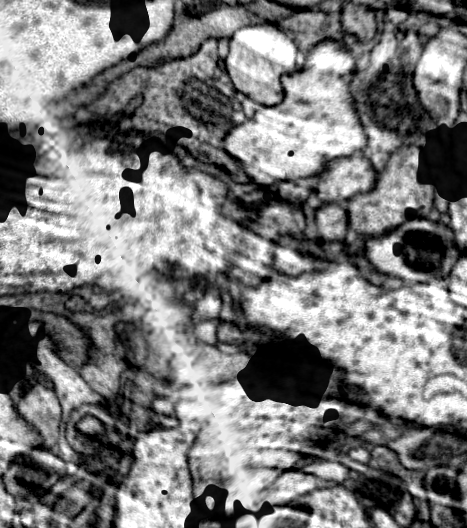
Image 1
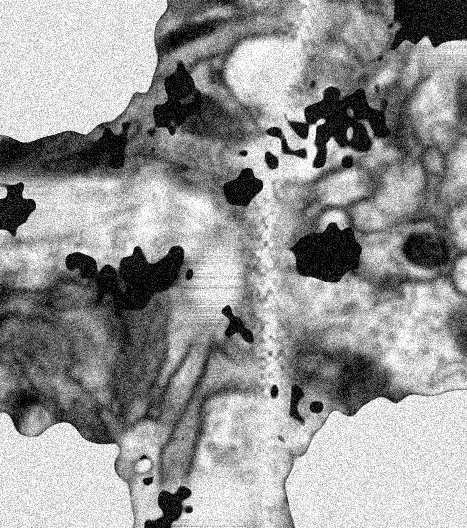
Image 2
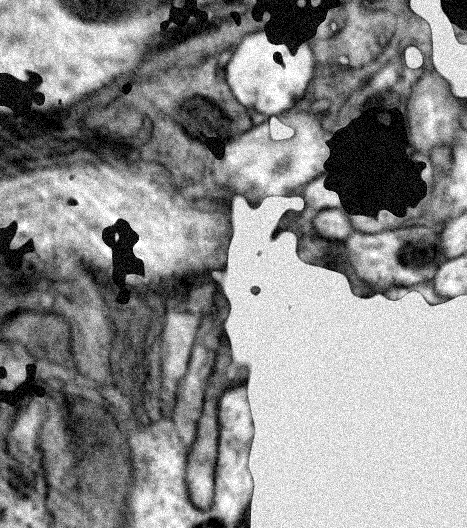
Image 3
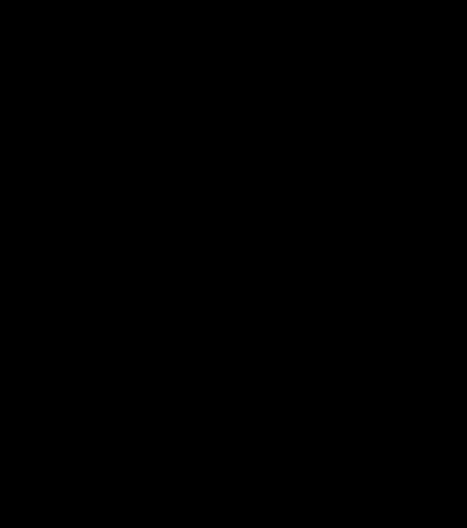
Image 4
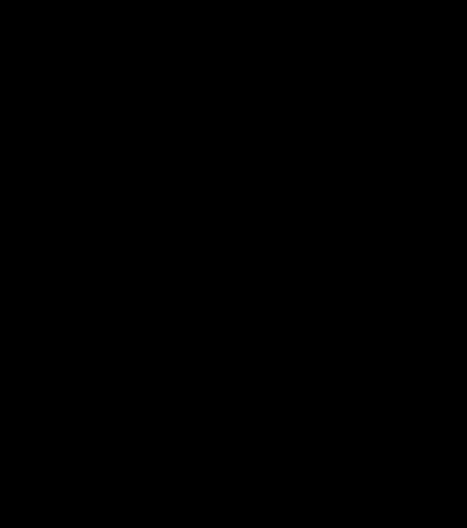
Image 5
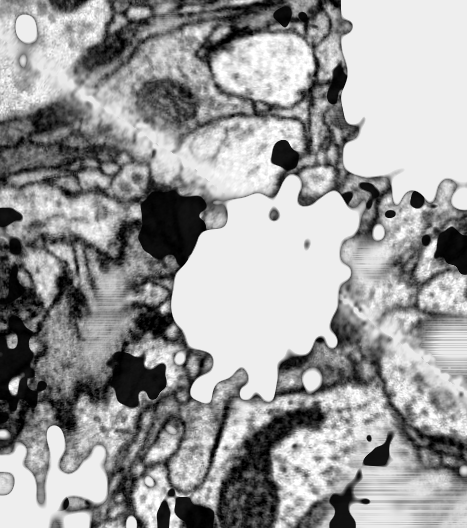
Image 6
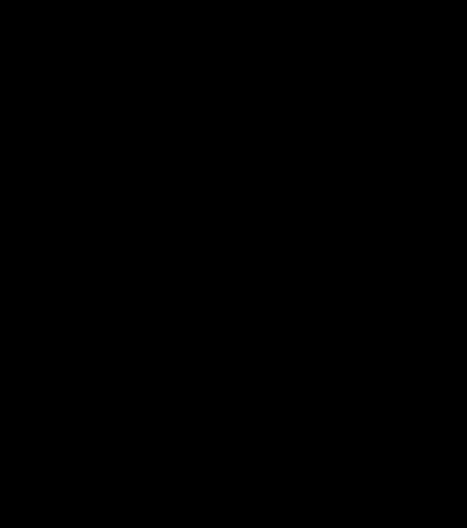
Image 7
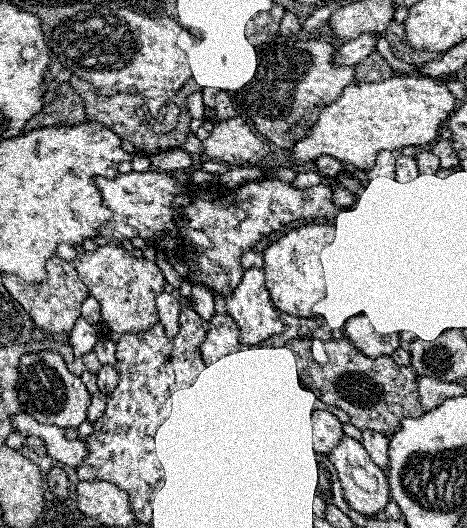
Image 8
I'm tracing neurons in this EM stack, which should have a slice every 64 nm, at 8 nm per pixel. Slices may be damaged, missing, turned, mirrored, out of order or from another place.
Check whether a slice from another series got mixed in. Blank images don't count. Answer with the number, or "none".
8

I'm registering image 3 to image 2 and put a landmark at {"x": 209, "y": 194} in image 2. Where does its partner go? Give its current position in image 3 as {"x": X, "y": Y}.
{"x": 211, "y": 207}

